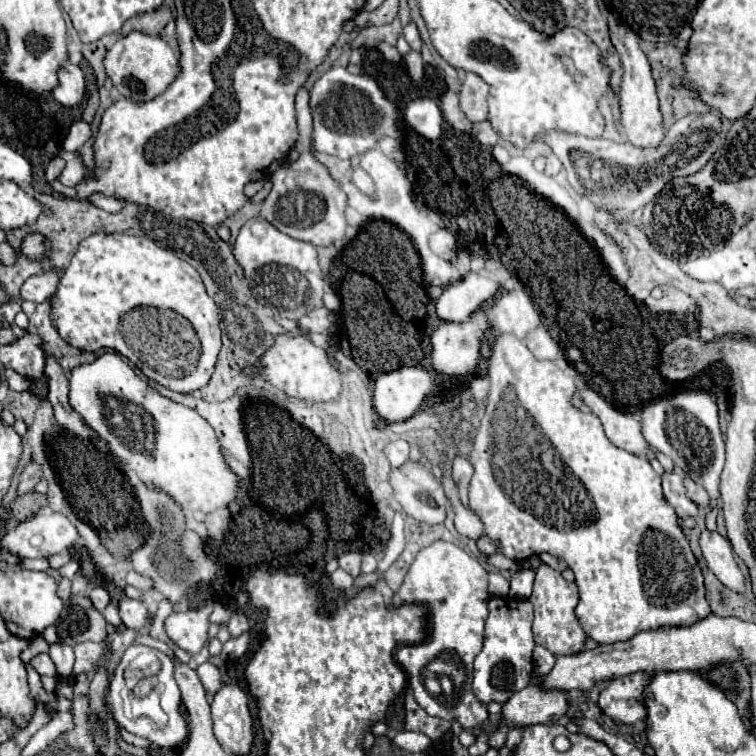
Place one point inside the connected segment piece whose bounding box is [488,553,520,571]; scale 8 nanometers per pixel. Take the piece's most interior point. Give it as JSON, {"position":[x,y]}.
{"position":[497,560]}

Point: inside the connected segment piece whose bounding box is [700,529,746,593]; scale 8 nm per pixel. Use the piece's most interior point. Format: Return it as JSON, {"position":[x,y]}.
{"position":[717,551]}

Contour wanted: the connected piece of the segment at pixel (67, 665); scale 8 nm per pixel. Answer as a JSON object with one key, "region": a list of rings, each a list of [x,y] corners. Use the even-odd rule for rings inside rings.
{"region":[[[52,643],[50,645],[50,657],[56,663],[58,677],[70,677],[72,665],[74,665],[74,649],[64,643]]]}

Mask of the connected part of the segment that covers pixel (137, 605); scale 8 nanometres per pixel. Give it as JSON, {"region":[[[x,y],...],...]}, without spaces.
{"region":[[[124,597],[124,599],[118,603],[118,609],[120,609],[122,623],[124,623],[128,629],[140,631],[140,629],[144,629],[144,627],[152,621],[148,609],[146,609],[140,601],[136,601],[136,599]]]}

